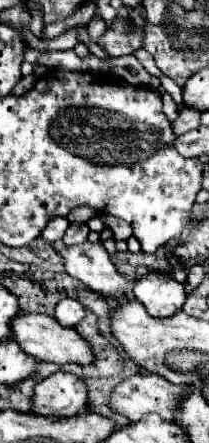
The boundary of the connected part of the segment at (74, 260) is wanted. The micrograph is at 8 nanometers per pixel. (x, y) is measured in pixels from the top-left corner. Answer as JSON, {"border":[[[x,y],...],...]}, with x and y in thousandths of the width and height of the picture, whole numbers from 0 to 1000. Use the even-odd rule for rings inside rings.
{"border":[[[263,544],[254,562],[301,580],[311,616],[445,657],[483,657],[502,670],[589,670],[636,652],[636,630],[560,616],[560,603],[531,594],[483,544],[407,544],[340,558],[301,544]]]}

